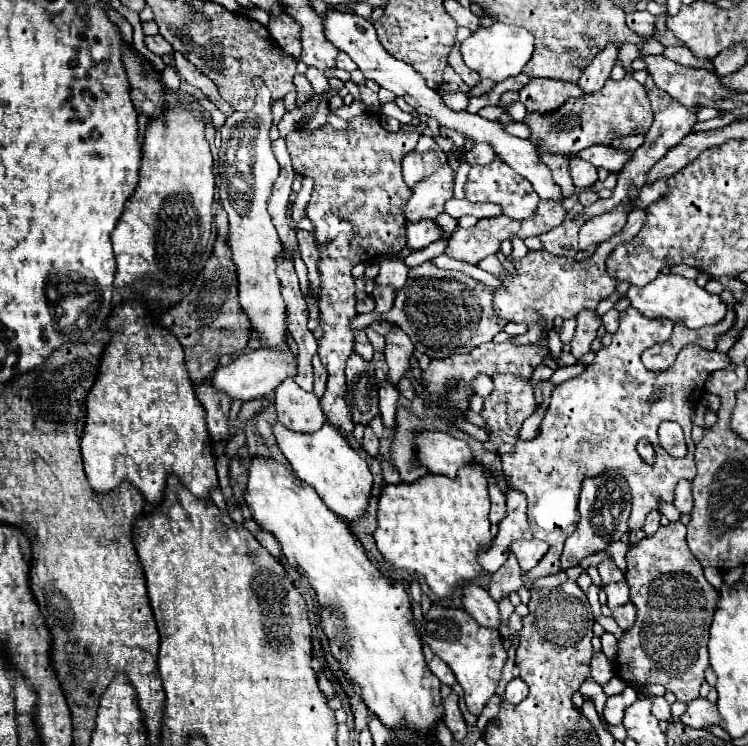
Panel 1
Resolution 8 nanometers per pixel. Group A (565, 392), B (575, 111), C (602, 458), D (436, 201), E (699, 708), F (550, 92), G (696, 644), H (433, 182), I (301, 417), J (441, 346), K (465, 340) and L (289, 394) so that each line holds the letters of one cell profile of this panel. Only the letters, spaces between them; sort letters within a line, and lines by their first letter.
A C
B
D H
E
F
G
I L
J K

